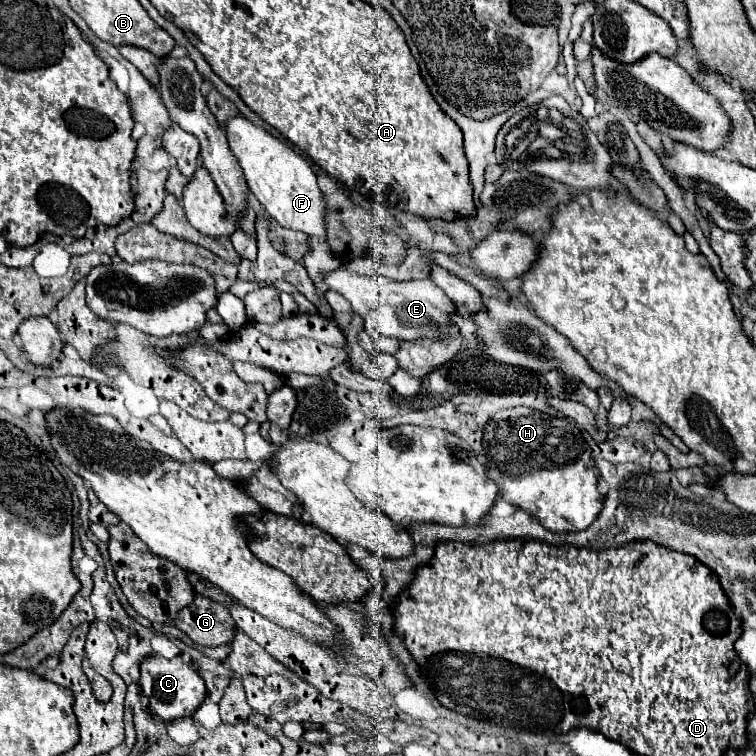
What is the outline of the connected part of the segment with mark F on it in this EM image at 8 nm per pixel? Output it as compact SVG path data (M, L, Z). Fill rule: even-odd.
M242 115L226 123L226 137L232 153L244 169L250 191L262 203L266 213L284 229L302 231L308 235L308 253L304 255L304 267L308 269L308 275L316 281L322 275L322 271L338 269L342 265L342 259L332 253L332 247L328 247L326 201L310 165L282 141L266 133L262 127L252 125Z

